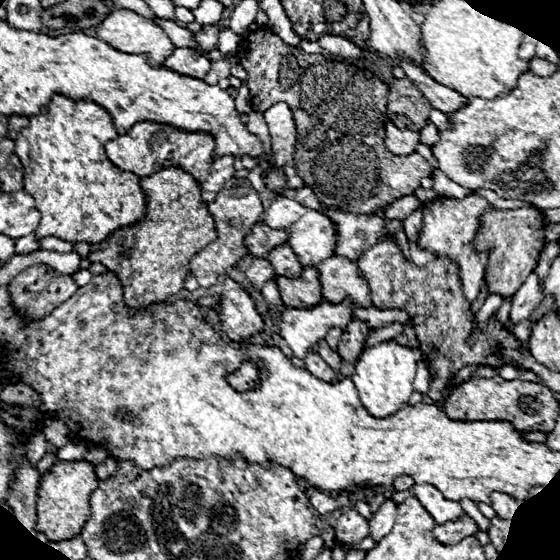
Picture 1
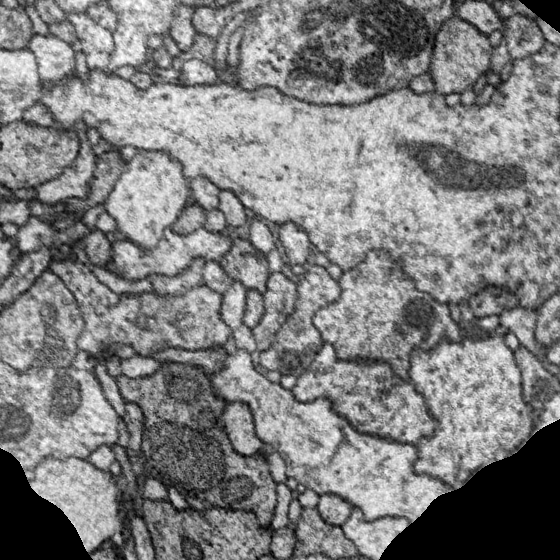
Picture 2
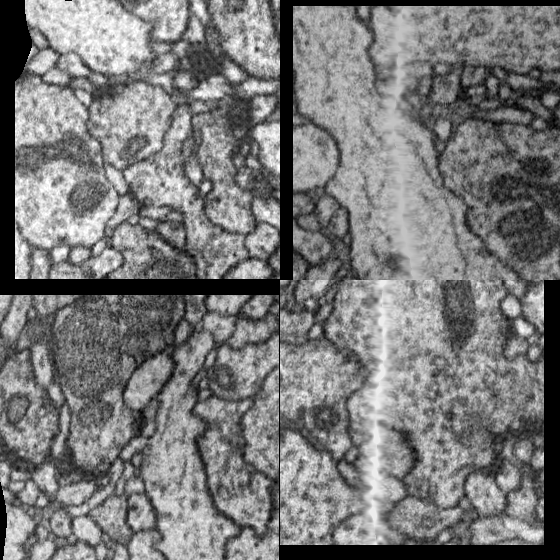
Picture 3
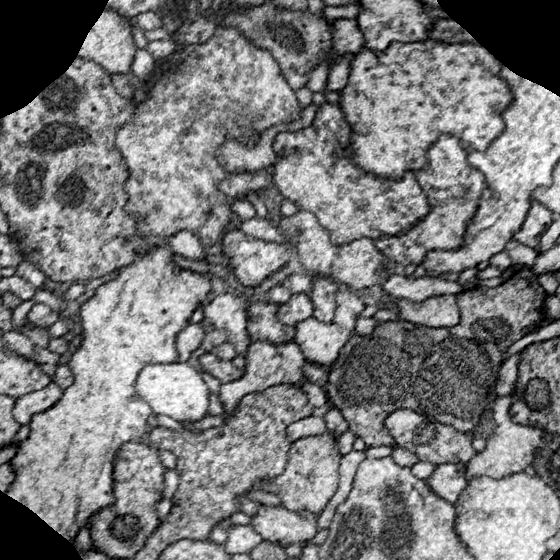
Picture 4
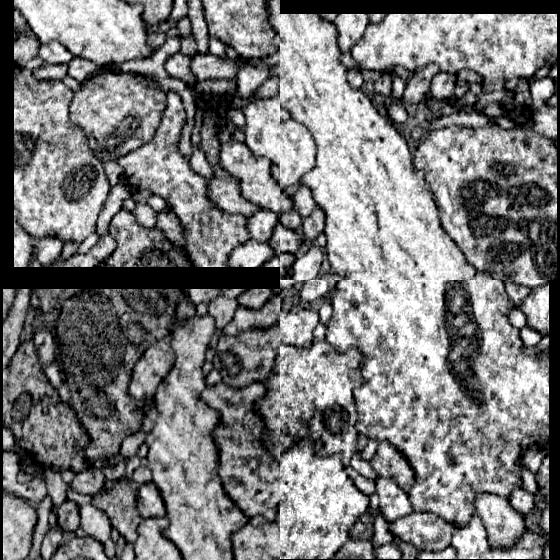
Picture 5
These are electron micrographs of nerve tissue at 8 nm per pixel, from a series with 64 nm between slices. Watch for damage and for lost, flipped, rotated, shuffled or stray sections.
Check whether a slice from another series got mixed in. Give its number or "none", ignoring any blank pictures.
none

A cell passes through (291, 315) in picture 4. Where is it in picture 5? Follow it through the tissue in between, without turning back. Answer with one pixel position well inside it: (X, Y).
(259, 294)

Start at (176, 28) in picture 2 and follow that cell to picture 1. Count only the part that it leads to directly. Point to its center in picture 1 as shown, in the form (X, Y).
(350, 528)

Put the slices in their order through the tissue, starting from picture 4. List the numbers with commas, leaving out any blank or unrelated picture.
4, 1, 3, 5, 2

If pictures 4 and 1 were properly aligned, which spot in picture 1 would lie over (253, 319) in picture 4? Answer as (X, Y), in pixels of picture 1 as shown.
(300, 306)

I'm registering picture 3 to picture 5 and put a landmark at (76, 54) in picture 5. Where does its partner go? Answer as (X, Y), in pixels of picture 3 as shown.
(88, 68)

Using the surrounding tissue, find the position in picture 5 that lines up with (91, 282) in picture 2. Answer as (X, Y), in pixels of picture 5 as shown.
(183, 137)

